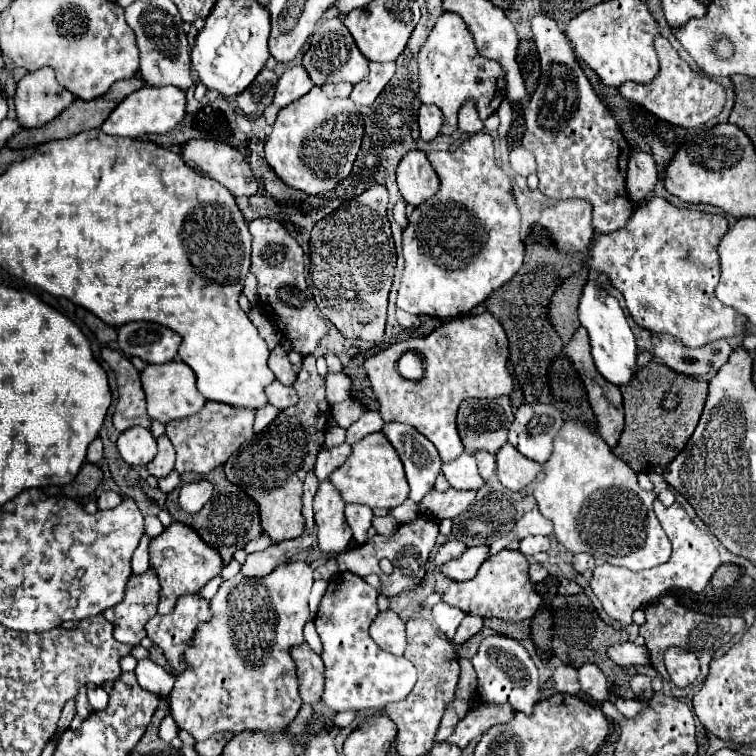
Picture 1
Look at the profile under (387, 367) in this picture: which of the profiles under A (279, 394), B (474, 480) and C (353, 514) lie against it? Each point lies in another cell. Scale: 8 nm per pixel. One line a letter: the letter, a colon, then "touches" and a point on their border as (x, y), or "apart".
A: apart
B: touches (454, 458)
C: apart

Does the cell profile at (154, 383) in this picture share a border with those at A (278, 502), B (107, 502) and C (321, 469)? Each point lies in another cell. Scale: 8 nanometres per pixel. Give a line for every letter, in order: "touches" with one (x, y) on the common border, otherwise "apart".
A: apart
B: apart
C: apart

